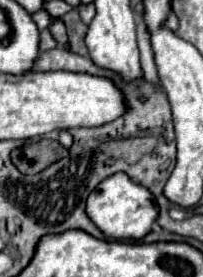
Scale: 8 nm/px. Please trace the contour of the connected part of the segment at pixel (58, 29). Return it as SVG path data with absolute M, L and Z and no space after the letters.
M53 18L53 20L51 20L51 26L49 26L49 29L59 46L65 46L65 44L67 44L65 25L61 24L57 18Z

